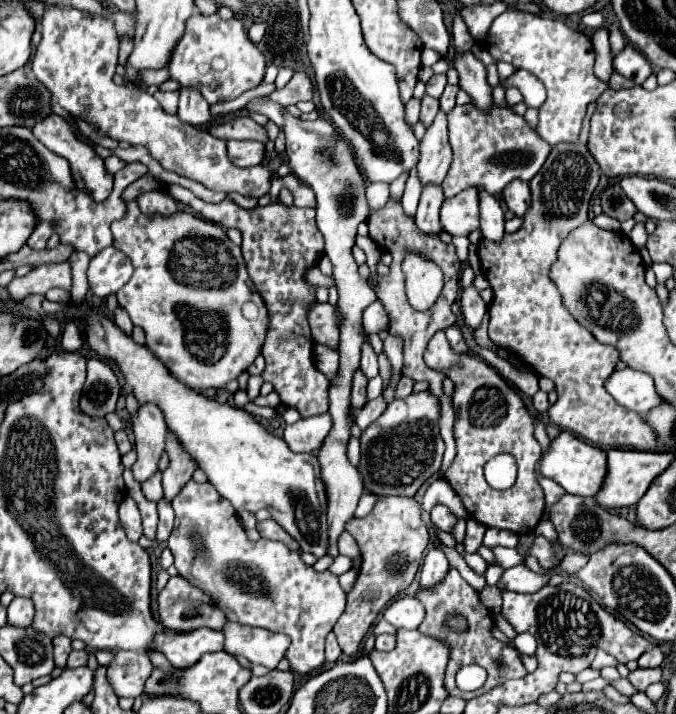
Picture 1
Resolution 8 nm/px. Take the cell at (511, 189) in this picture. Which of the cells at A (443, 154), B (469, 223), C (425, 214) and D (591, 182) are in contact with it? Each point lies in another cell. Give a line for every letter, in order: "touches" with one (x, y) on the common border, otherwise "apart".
A: apart
B: apart
C: apart
D: touches (530, 199)

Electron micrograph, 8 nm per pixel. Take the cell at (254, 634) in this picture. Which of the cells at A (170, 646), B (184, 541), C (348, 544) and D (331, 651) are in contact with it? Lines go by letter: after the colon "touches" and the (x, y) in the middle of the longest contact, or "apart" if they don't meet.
A: touches (224, 640)
B: touches (265, 629)
C: apart
D: apart

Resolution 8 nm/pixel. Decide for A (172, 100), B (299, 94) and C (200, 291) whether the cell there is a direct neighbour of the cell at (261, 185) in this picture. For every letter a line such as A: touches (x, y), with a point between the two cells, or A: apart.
A: touches (162, 107)
B: apart
C: apart

